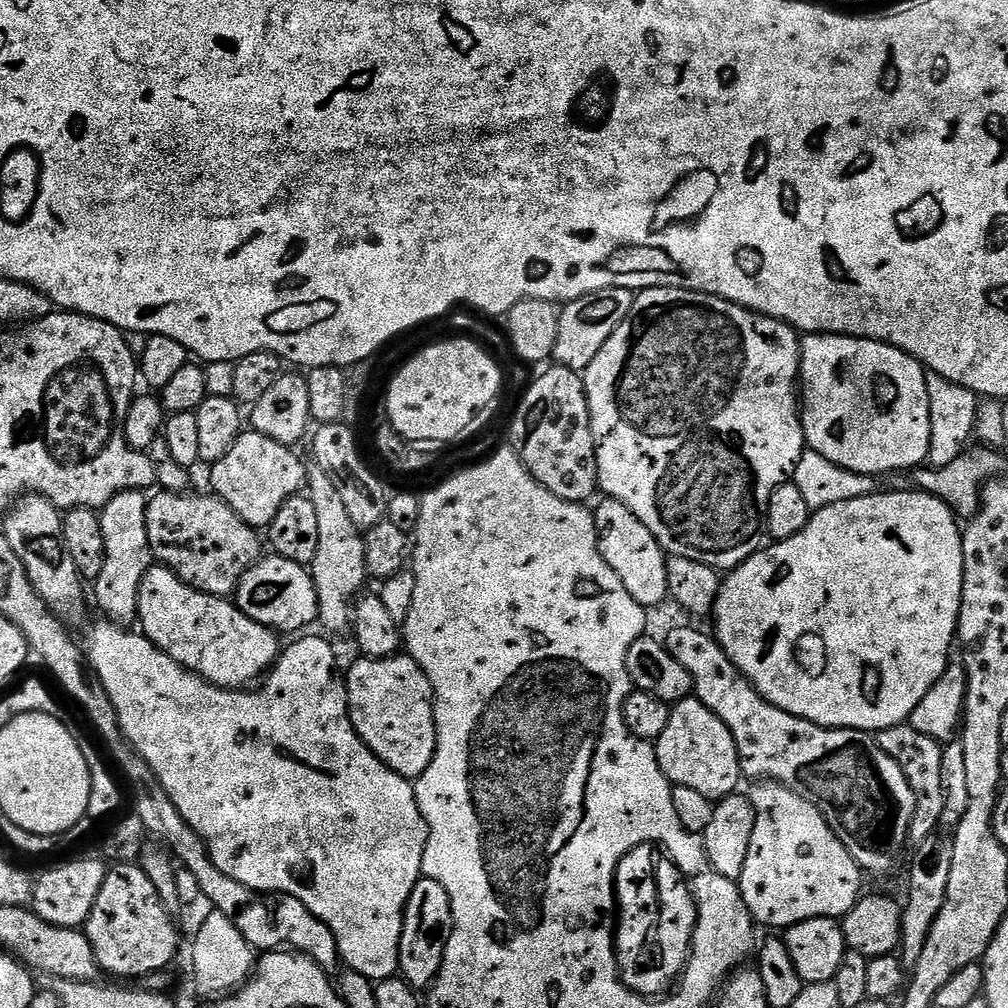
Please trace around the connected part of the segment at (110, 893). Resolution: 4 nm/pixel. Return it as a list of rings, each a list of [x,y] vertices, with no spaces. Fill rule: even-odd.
[[[117,863],[109,867],[106,882],[102,882],[102,890],[98,894],[98,902],[94,902],[94,910],[86,925],[88,945],[94,950],[96,960],[101,969],[112,976],[137,976],[143,978],[151,972],[163,972],[168,963],[176,956],[176,947],[180,944],[180,936],[176,933],[177,921],[162,906],[158,898],[158,890],[154,890],[154,882],[145,874],[143,868],[135,863]]]

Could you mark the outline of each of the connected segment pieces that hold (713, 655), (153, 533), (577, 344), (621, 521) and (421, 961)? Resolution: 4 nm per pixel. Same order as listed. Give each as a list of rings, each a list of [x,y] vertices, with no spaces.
[[[672,628],[663,644],[686,666],[686,674],[692,679],[695,699],[701,700],[715,716],[730,730],[740,755],[740,770],[749,781],[763,782],[775,780],[776,783],[794,790],[806,802],[810,802],[826,818],[830,830],[846,846],[846,850],[856,859],[865,873],[888,872],[900,860],[904,852],[904,843],[909,843],[912,830],[912,815],[916,799],[902,774],[902,766],[890,758],[876,745],[875,735],[862,732],[859,728],[824,728],[809,720],[803,720],[789,712],[783,712],[778,706],[766,702],[752,683],[738,671],[734,662],[722,650],[715,635],[699,632],[696,628]]]
[[[163,490],[157,493],[149,499],[146,510],[146,534],[153,557],[199,592],[231,597],[242,574],[261,559],[257,529],[242,522],[242,518],[215,494],[192,496]]]
[[[607,288],[586,294],[577,300],[569,300],[560,308],[558,322],[558,340],[554,342],[551,359],[559,367],[569,368],[578,373],[594,362],[598,350],[606,346],[610,334],[618,330],[618,326],[630,314],[634,292],[631,288]]]
[[[611,498],[601,499],[601,504],[594,508],[596,518],[596,545],[606,558],[606,566],[618,574],[622,586],[626,586],[626,594],[634,598],[646,610],[653,610],[663,600],[669,599],[668,583],[666,582],[665,562],[667,560],[664,547],[642,526],[642,522],[622,502]]]
[[[427,878],[420,879],[404,907],[398,969],[399,975],[407,980],[413,988],[427,990],[432,987],[436,976],[440,973],[442,958],[446,954],[446,942],[450,942],[451,933],[450,894],[446,894],[442,882],[434,882]]]

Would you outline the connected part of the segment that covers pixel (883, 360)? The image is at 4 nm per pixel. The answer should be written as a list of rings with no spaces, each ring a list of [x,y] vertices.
[[[808,334],[803,337],[800,346],[800,375],[798,377],[799,387],[802,389],[802,423],[804,425],[804,438],[807,447],[811,451],[822,454],[822,458],[830,458],[830,462],[834,462],[838,466],[842,466],[851,472],[860,472],[864,476],[879,477],[880,472],[900,472],[903,468],[907,470],[915,470],[927,461],[928,451],[930,450],[930,394],[926,390],[926,369],[924,365],[919,364],[910,354],[906,354],[900,348],[896,348],[892,344],[884,344],[881,340],[865,340],[862,336],[833,336],[831,334]]]

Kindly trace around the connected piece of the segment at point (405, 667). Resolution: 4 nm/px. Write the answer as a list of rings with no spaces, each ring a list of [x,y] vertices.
[[[407,654],[357,661],[346,672],[348,712],[357,734],[390,771],[405,778],[421,776],[436,753],[436,709],[426,674]]]

